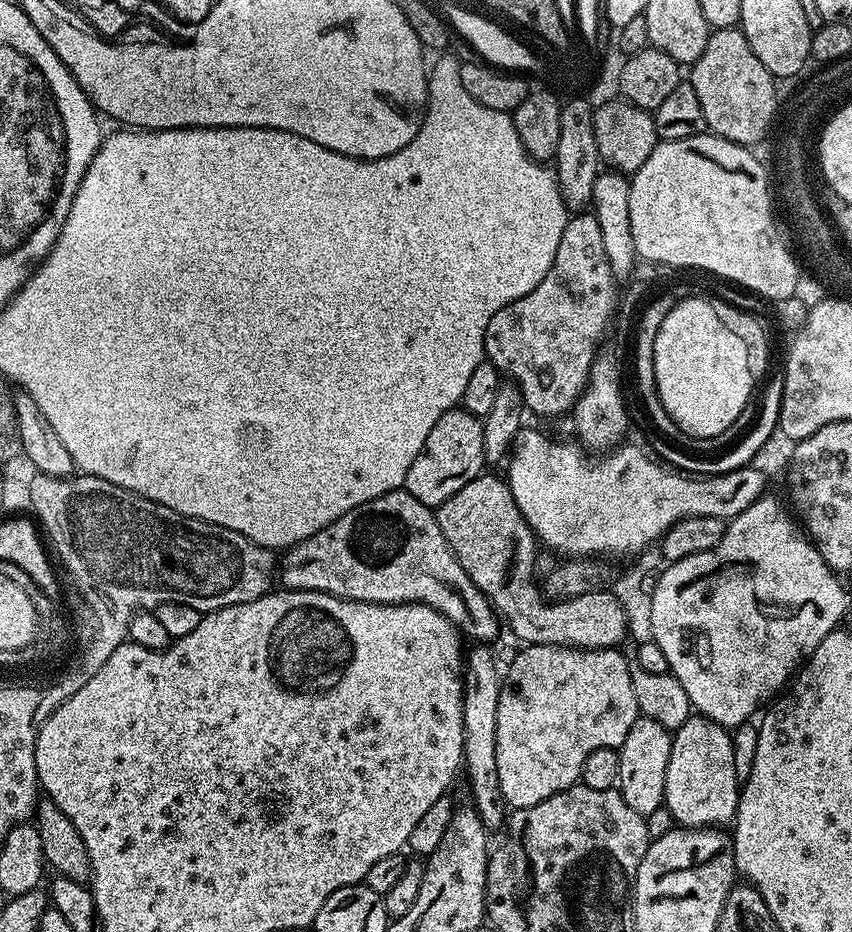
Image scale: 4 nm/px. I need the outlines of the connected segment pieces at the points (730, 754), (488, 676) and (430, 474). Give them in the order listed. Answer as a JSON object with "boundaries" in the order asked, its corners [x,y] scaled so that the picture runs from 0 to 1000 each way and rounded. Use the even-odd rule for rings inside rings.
{"boundaries":[[[[820,766],[809,768],[800,779],[789,785],[786,822],[782,822],[782,848],[778,866],[786,869],[790,881],[805,888],[854,886],[864,879],[869,845],[862,830],[862,800],[856,782]]],[[[559,693],[547,704],[545,726],[545,814],[543,823],[549,824],[549,841],[554,844],[553,866],[566,878],[569,889],[590,889],[594,884],[594,864],[587,851],[585,818],[582,817],[582,771],[585,749],[589,733],[588,722],[582,722],[582,708],[573,693]]],[[[543,436],[529,438],[514,453],[509,453],[509,461],[500,469],[500,479],[486,491],[486,500],[474,514],[474,527],[486,530],[491,539],[504,543],[514,543],[523,539],[547,517],[559,514],[569,505],[568,483],[566,481],[566,461],[568,452],[562,446],[552,443]]]]}

